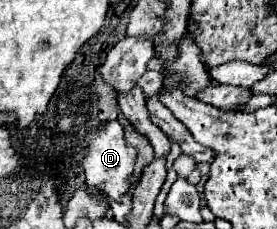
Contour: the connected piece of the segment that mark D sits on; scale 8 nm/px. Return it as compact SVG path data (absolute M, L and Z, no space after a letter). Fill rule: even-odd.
M106 121L102 125L98 125L96 135L92 139L92 143L88 145L88 153L82 159L82 167L84 167L84 175L86 181L100 181L102 183L102 191L114 199L120 201L124 195L130 193L130 189L134 189L134 185L138 183L138 179L132 179L134 173L134 163L136 163L136 149L130 147L124 139L124 129L118 121Z

